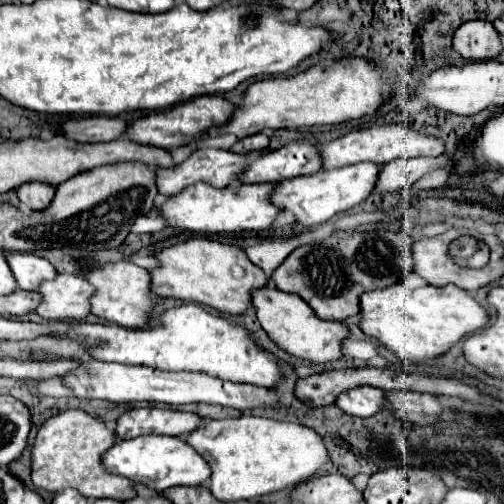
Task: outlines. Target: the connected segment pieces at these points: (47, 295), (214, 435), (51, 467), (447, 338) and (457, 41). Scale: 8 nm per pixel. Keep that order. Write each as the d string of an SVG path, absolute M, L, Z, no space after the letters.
M62 273L56 279L40 283L36 293L42 295L36 307L40 317L48 321L82 321L90 313L90 295L94 289L86 279Z
M254 415L222 421L204 419L186 441L210 463L210 491L218 501L258 499L282 489L294 489L330 461L324 439L314 429Z
M64 411L50 417L38 431L32 447L32 483L38 489L60 493L64 489L76 489L88 499L110 497L128 501L136 497L130 479L112 475L102 465L102 455L116 443L116 431L104 421L88 415L86 411Z
M402 281L392 287L368 291L360 297L360 329L392 349L404 361L424 361L446 353L456 341L482 329L488 323L488 313L474 297L456 285L434 287L426 285L410 289Z
M466 21L454 33L454 49L470 61L488 61L502 51L500 35L490 21Z

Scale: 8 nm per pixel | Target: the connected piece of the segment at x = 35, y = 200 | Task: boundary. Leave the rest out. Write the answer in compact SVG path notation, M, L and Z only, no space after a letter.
M30 181L24 183L16 189L20 205L26 211L36 211L36 209L44 209L52 197L54 197L54 187L50 183L40 183L40 181Z

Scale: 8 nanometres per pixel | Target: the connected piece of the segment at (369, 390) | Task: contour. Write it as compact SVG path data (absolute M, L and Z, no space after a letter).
M356 387L356 389L344 391L336 399L336 405L348 415L372 417L378 411L388 407L388 399L386 399L386 391L378 387Z

